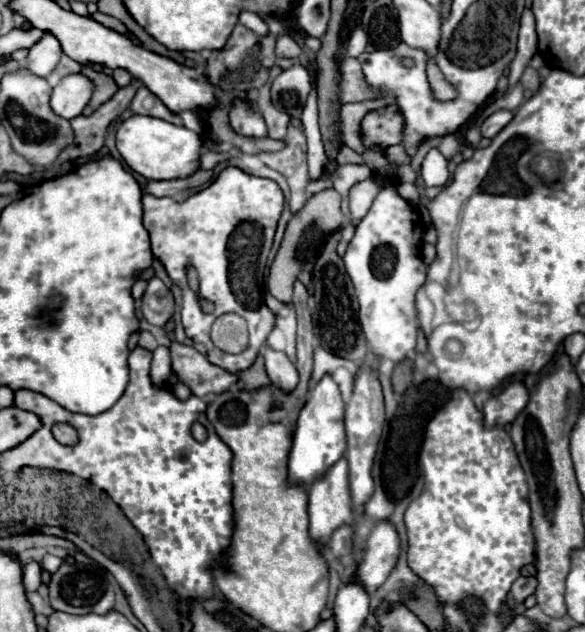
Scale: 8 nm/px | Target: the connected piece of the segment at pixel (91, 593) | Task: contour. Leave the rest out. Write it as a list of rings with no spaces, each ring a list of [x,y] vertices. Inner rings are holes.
[[[62,563],[62,567],[52,575],[48,585],[50,589],[50,603],[56,611],[86,615],[86,613],[108,613],[114,607],[114,587],[108,583],[106,569],[98,563]]]

